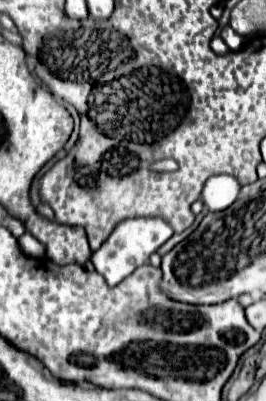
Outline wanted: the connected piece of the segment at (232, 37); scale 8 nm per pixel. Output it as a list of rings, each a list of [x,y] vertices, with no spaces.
[[[224,26],[220,34],[222,34],[222,40],[230,46],[230,50],[234,50],[234,52],[236,52],[236,50],[240,50],[240,48],[242,48],[244,38],[240,38],[240,36],[230,28],[230,26]]]

